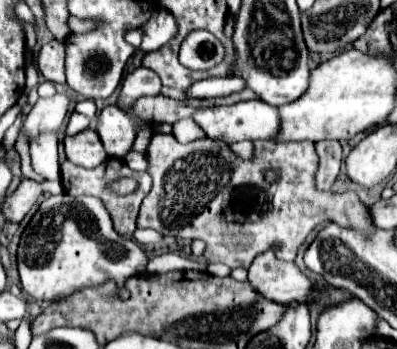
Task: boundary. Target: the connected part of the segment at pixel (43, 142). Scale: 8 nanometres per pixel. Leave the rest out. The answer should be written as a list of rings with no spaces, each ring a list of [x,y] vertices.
[[[42,133],[38,139],[30,143],[30,159],[32,169],[46,181],[60,179],[60,163],[58,163],[58,133]]]

